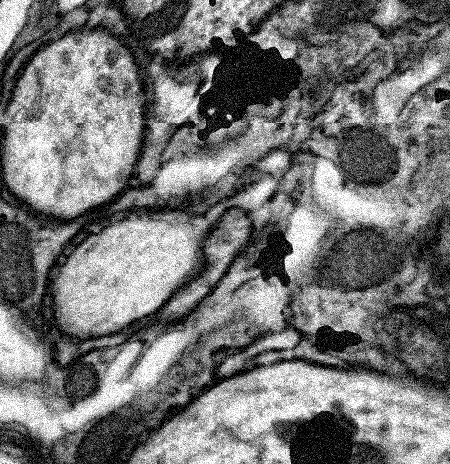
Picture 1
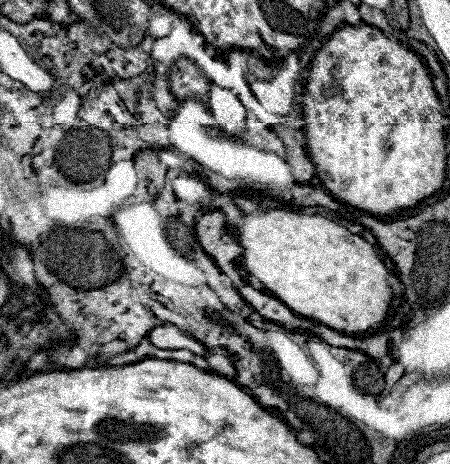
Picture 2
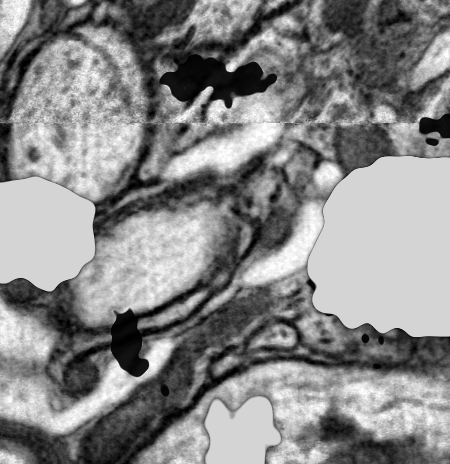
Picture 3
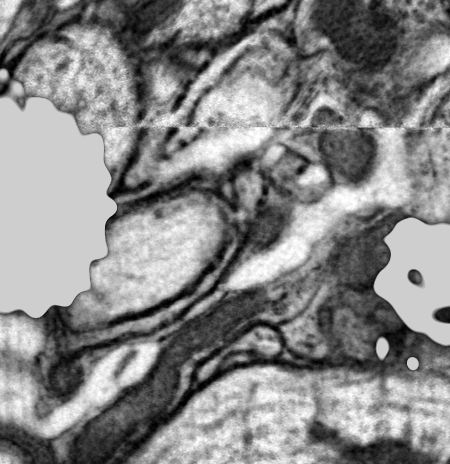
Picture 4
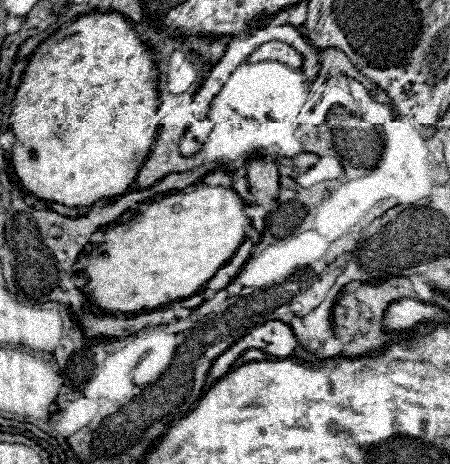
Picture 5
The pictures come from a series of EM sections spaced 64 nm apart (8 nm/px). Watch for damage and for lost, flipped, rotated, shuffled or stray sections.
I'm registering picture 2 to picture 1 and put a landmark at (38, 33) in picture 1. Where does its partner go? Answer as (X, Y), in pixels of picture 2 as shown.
(411, 33)

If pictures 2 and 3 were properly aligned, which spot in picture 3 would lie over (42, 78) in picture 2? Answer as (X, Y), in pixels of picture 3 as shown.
(407, 78)

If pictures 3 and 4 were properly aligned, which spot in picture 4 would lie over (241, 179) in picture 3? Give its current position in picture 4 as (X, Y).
(227, 183)

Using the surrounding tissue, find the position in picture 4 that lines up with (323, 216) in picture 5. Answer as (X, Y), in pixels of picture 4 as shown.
(309, 220)

